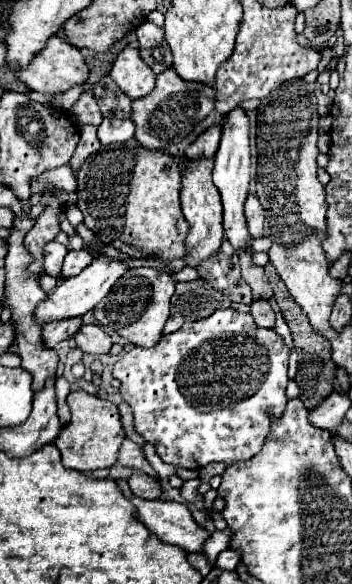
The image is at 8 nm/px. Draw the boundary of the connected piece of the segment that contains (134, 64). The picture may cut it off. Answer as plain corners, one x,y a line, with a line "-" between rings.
125,47
117,55
111,77
131,99
141,99
155,87
155,73
139,57
139,51
131,47

